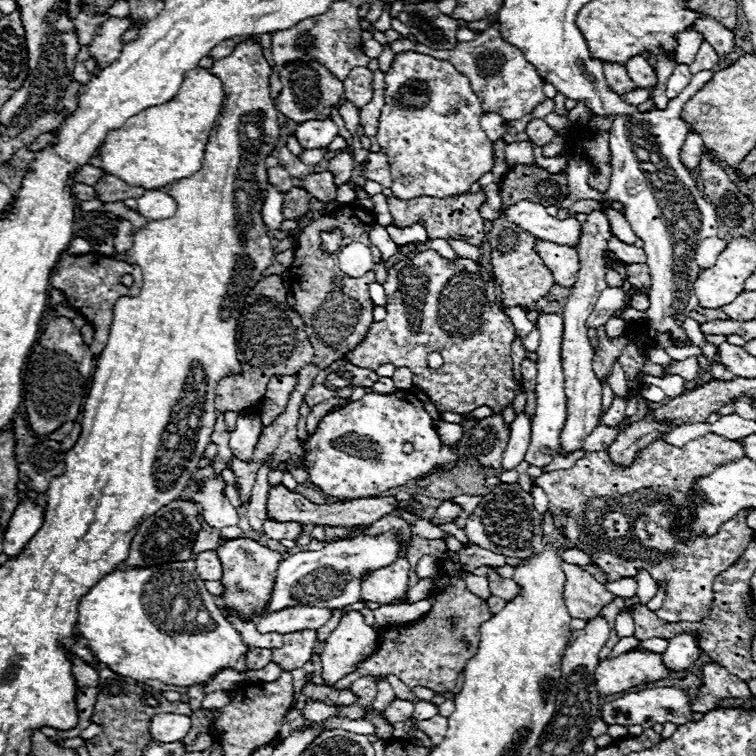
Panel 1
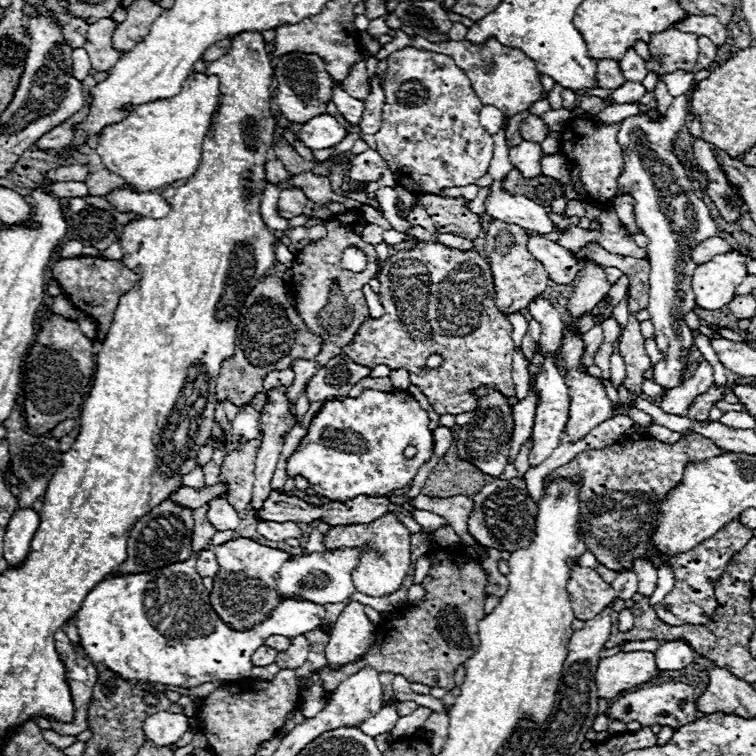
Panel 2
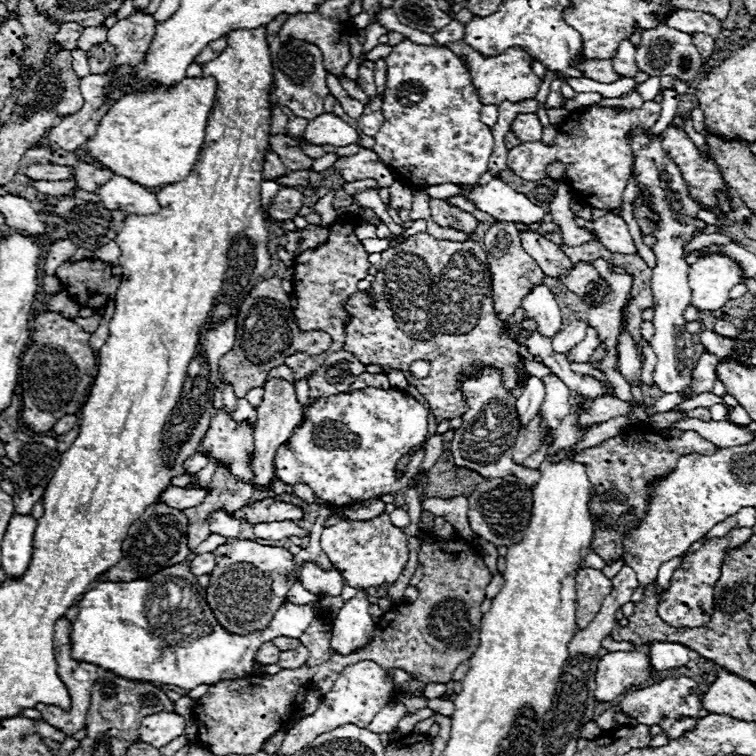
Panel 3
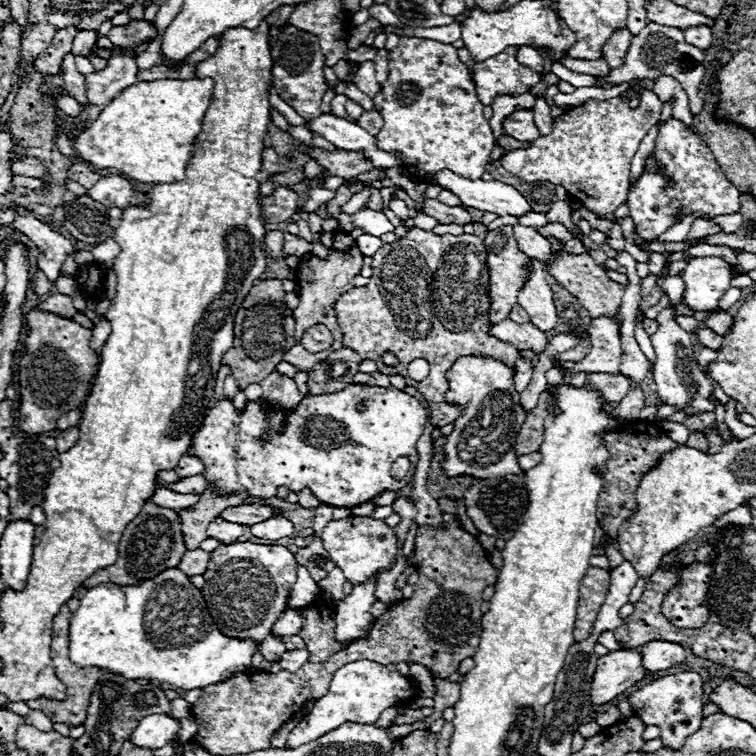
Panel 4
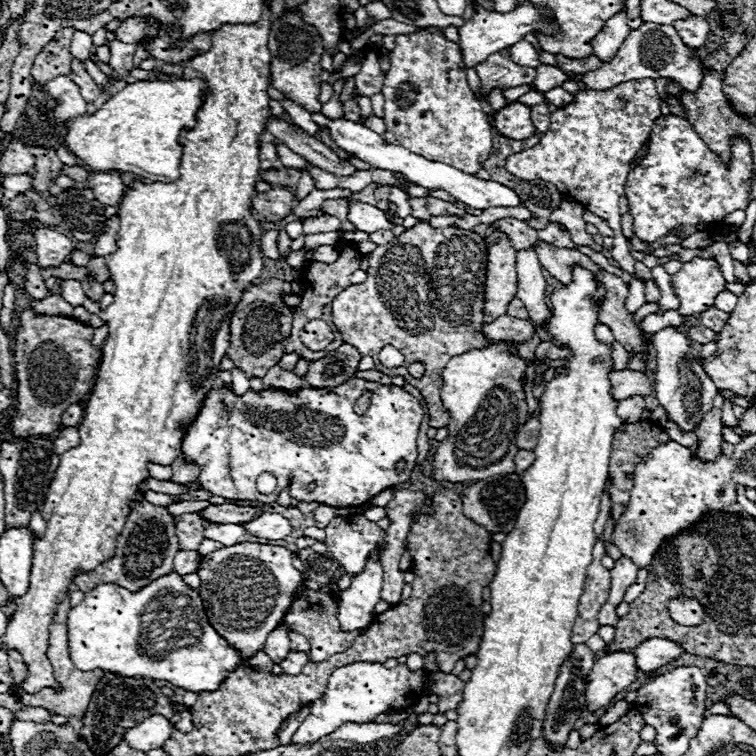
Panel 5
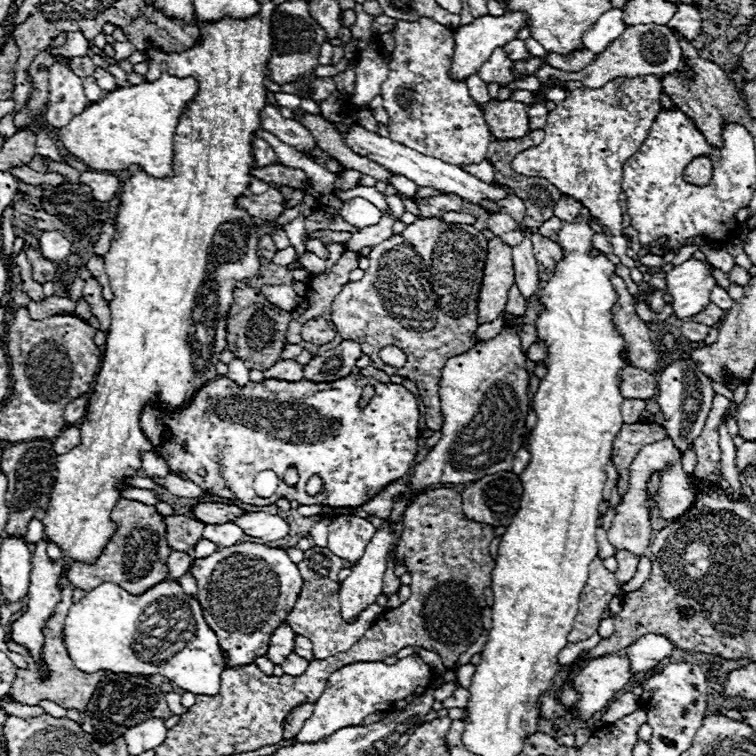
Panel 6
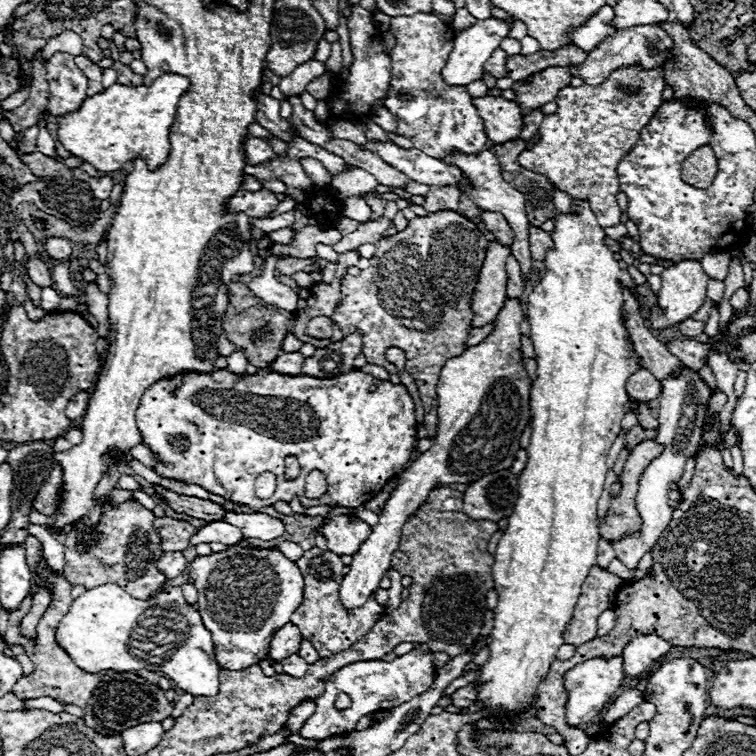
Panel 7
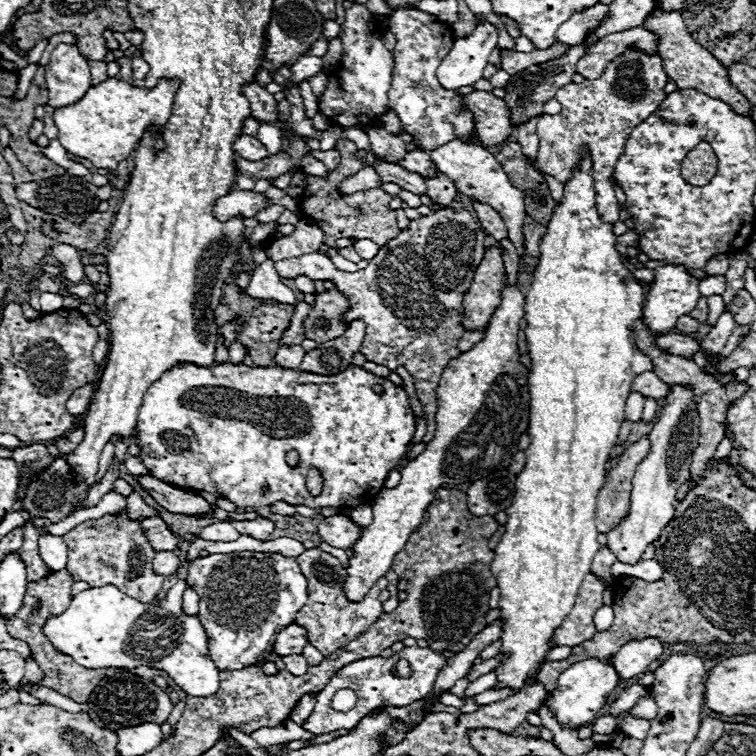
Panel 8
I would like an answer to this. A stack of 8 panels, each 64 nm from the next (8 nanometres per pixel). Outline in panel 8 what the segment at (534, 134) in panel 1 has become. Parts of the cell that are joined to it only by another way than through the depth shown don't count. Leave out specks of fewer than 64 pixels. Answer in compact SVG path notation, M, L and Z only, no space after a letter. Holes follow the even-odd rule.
M476 90L464 96L464 102L476 112L476 130L482 146L496 146L510 138L514 126L510 122L510 108L502 98Z

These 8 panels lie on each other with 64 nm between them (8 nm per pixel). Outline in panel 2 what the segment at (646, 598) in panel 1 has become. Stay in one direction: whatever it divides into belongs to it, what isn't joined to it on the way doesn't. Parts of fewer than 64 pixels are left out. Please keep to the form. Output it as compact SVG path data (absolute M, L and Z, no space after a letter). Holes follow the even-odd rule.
M636 560L632 570L638 576L638 592L644 598L650 598L654 594L654 590L656 590L656 578L658 578L654 566L648 560Z

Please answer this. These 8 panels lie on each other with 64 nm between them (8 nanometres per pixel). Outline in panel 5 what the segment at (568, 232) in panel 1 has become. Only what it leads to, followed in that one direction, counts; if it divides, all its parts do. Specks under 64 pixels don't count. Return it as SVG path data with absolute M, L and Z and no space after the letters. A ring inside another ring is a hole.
M312 114L312 120L318 126L327 128L330 138L336 142L336 146L340 146L346 152L356 154L360 160L368 162L374 168L384 168L384 170L394 170L394 172L402 172L410 182L430 188L430 190L446 190L448 194L452 194L456 200L464 202L470 208L478 208L478 210L486 210L486 208L514 208L514 206L522 206L522 200L518 198L518 194L514 190L510 190L504 184L498 184L494 180L482 180L476 176L468 176L448 164L442 162L430 162L422 156L416 156L412 152L408 152L406 148L394 146L394 144L386 144L382 140L380 134L372 132L370 128L362 126L360 122L350 122L350 120L326 118L324 114Z

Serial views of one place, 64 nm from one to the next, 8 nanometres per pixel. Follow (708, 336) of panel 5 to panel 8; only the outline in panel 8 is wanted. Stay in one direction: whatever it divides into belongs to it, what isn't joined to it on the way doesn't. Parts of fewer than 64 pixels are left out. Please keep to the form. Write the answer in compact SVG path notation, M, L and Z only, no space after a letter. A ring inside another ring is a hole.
M682 316L682 318L678 320L676 328L678 328L680 332L684 332L684 334L692 334L692 332L698 332L700 322L694 320L694 318L690 318L690 316Z

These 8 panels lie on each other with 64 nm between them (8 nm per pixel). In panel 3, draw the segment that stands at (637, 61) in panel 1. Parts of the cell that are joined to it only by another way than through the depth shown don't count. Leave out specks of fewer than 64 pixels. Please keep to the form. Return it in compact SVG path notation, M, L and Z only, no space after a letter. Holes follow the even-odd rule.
M624 40L618 48L618 56L612 58L614 62L614 70L620 74L620 76L626 76L626 78L636 78L636 74L640 72L638 66L636 66L636 60L634 60L634 46L630 40Z

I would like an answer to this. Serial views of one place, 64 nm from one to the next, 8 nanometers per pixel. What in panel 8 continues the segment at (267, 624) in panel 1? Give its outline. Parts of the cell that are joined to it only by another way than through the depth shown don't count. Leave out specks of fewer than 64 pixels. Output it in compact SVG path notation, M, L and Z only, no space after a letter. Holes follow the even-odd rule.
M180 580L156 602L142 604L116 586L88 588L72 598L62 616L50 618L44 632L56 650L68 654L84 668L134 670L148 666L164 670L188 696L212 696L220 686L220 670L210 660L208 634L198 616L182 612L184 590L186 582Z

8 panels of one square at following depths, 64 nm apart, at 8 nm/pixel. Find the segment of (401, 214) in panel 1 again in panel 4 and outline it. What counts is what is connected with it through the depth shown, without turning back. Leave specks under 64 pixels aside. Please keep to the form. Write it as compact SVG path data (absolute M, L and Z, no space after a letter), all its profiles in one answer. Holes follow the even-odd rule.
M428 198L426 200L426 214L436 218L440 224L470 224L472 222L472 216L460 208L460 206L446 206L442 204L440 200L434 200L434 198Z

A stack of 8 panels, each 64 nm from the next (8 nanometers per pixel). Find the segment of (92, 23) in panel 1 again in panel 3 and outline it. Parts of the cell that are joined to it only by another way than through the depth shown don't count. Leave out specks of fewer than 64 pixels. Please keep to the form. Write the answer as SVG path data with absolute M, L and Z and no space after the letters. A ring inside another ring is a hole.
M64 22L64 24L60 26L60 30L56 32L54 40L56 40L62 48L74 50L76 44L78 44L80 32L84 32L84 26L82 26L82 24L78 24L78 22Z

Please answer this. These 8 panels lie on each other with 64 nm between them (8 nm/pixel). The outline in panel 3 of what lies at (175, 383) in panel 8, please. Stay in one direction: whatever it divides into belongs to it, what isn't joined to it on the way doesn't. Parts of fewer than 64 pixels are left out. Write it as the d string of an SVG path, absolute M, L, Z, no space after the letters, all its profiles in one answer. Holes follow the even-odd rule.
M364 388L356 390L352 394L334 394L328 398L314 400L310 408L304 410L304 424L294 428L292 436L286 444L282 444L276 452L276 470L274 474L280 476L286 484L304 482L308 484L314 494L322 500L326 500L332 506L344 506L352 504L360 498L382 498L384 494L396 492L406 488L418 474L418 466L424 460L426 454L426 436L428 436L428 416L430 410L424 408L420 402L416 402L410 394L390 388ZM218 412L212 418L210 430L204 436L202 450L212 458L218 458L220 464L228 464L230 472L242 480L252 480L252 468L248 456L254 452L252 428L248 424L236 424L228 412ZM412 446L420 446L420 450L410 458L406 470L402 474L396 472L398 460L408 454Z

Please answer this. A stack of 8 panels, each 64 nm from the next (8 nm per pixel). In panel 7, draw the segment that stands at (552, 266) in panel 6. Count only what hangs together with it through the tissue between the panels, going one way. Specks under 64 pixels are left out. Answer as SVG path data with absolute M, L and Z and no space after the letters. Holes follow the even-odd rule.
M530 226L530 254L532 254L532 258L544 262L546 252L552 250L552 248L554 248L552 238L544 230L540 230L536 226Z

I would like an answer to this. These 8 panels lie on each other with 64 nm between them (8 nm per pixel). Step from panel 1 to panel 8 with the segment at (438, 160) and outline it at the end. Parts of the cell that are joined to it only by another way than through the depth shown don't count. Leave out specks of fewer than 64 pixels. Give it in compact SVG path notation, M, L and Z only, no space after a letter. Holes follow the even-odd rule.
M422 10L394 12L388 20L388 28L396 36L396 48L392 50L394 80L388 92L388 108L398 114L402 132L408 132L414 138L416 146L426 152L432 148L440 148L440 144L448 144L448 140L480 144L474 114L464 106L462 94L458 94L456 90L446 90L436 78L438 66L448 56L454 42L452 28Z

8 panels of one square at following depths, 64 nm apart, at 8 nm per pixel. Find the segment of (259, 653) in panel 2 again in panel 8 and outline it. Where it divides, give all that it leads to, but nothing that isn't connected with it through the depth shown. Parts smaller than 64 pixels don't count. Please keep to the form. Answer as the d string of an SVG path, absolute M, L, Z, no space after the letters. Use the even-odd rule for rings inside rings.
M290 624L288 628L282 628L278 634L276 634L276 640L274 640L274 652L278 656L290 656L290 654L302 654L302 648L308 644L308 638L306 638L306 630L296 626L296 624Z

